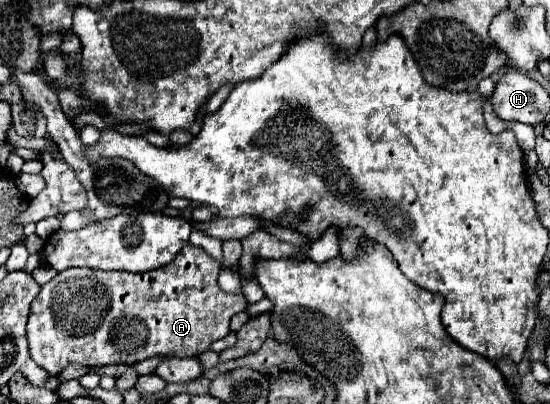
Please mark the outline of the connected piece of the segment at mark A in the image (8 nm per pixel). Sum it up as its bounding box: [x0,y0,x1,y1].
[28,246,248,376]

